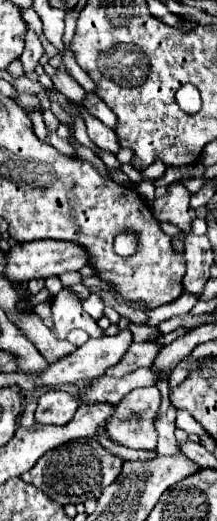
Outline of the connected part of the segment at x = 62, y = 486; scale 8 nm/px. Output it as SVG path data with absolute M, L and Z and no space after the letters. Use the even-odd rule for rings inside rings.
M75 439L59 445L57 449L51 449L35 463L31 471L23 473L21 479L39 487L47 497L51 497L53 501L57 499L61 505L75 505L87 499L99 499L103 489L119 477L123 463L125 461L121 457L109 453L97 439Z

